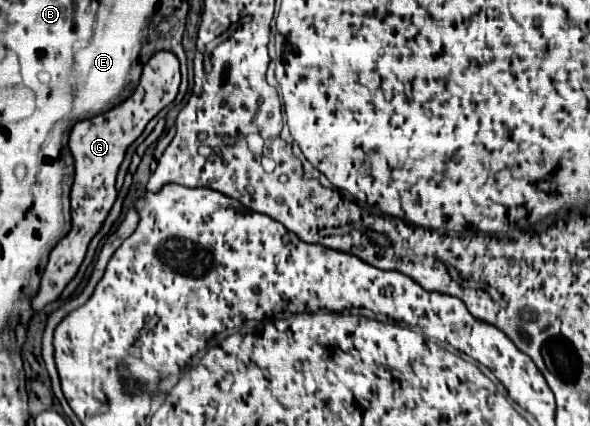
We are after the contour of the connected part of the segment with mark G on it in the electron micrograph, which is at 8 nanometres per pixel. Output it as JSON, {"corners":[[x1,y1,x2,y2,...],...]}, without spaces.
{"corners":[[160,51,146,63,142,79,140,79,136,91,132,93,132,97,128,97,124,103,116,105,114,109,110,109,102,115,96,115,92,119,86,119,86,121,80,121,74,125,74,129,70,133,70,141,68,141,70,151,74,155,74,165,76,165,76,177,74,177,74,185,72,185,72,193,70,193,72,229,50,253,50,261,42,275,40,291,32,301,32,307,36,311,40,311,44,305,56,301,60,297,60,293,64,291,64,287,78,273,92,237,100,231,104,219,108,217,108,213,116,201,118,191,114,185,116,185,116,175,118,175,118,169,126,155,126,149,142,135,148,121,176,99,178,87,180,87,178,59,168,51]]}

